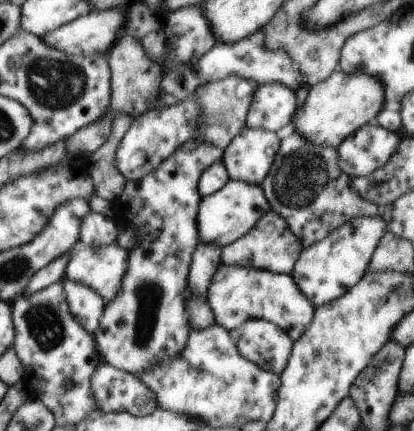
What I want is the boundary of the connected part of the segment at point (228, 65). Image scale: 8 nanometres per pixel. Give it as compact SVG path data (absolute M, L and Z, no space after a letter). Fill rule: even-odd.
M262 31L255 32L252 36L234 44L221 42L213 44L213 49L209 53L205 53L205 57L201 56L196 61L196 74L197 77L201 77L201 83L219 81L227 75L233 75L255 80L258 84L280 83L293 90L294 93L296 93L302 81L305 81L305 77L295 67L283 49L271 49L264 45Z

